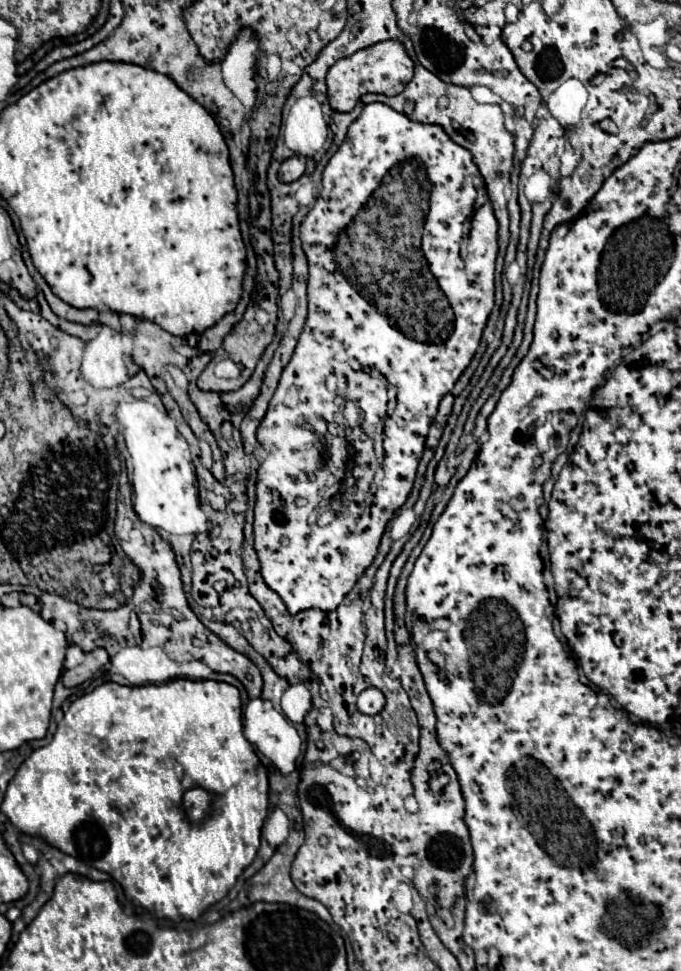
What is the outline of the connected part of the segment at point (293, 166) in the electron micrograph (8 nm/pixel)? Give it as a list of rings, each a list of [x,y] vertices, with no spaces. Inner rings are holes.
[[[289,157],[279,167],[279,179],[283,183],[293,183],[305,173],[305,161],[301,157]]]

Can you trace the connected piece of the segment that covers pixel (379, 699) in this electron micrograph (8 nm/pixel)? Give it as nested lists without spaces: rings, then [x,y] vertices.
[[[375,687],[361,691],[357,697],[357,709],[365,715],[377,715],[383,707],[385,707],[385,695]]]

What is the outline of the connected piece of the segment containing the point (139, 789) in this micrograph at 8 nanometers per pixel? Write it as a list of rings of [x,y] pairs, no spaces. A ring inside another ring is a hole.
[[[171,679],[161,685],[141,685],[141,687],[123,687],[119,683],[103,683],[91,693],[75,699],[63,719],[57,725],[57,731],[53,735],[53,741],[37,751],[33,751],[17,769],[15,777],[9,781],[5,799],[1,803],[1,811],[9,817],[9,821],[31,837],[41,837],[47,845],[79,859],[81,863],[95,867],[99,871],[109,873],[125,891],[125,897],[133,901],[135,905],[141,905],[157,917],[167,917],[173,921],[183,919],[197,919],[209,905],[221,901],[229,889],[235,885],[237,877],[243,873],[243,869],[253,861],[259,839],[261,839],[261,827],[267,817],[269,809],[269,783],[267,783],[267,769],[255,755],[251,743],[243,737],[243,709],[241,709],[241,697],[237,687],[229,683],[219,681],[193,681],[193,679]],[[187,787],[207,787],[211,795],[215,795],[213,813],[203,823],[189,823],[183,815],[183,791]]]

